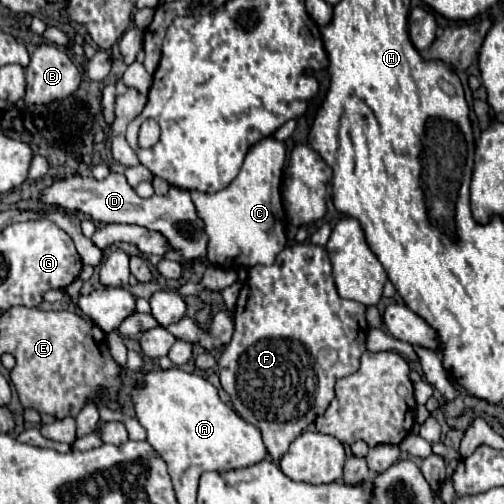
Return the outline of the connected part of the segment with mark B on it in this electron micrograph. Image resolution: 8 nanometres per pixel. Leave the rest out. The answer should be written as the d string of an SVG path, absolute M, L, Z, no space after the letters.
M41 44L31 54L31 62L25 68L27 90L25 102L45 104L57 98L67 98L77 90L81 74L77 66L53 44Z

